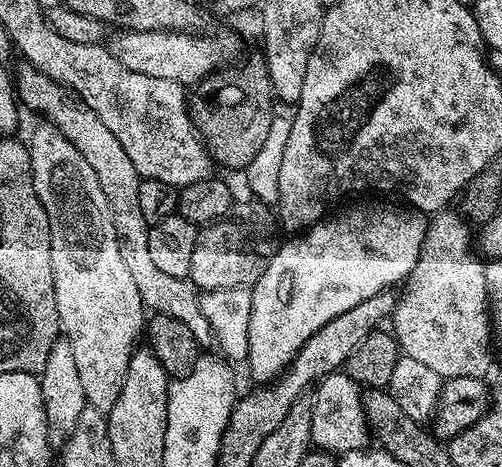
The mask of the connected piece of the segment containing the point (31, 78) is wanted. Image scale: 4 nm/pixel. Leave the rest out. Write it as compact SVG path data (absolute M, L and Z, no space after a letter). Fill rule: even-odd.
M22 64L18 74L16 70L16 93L21 105L38 114L43 114L45 121L55 126L72 144L76 144L76 152L92 164L92 172L96 172L96 180L100 180L100 188L104 188L104 196L108 196L108 208L112 212L112 224L116 228L116 236L120 244L120 256L124 256L124 265L136 283L136 292L140 292L140 300L147 311L155 315L163 314L180 320L192 332L198 345L202 348L209 347L214 340L214 333L204 320L200 294L187 279L168 276L152 260L152 252L148 252L148 236L150 227L140 212L140 188L136 164L128 160L128 152L120 148L120 140L112 136L112 132L104 126L104 120L92 112L86 103L68 86L52 80L35 66Z

